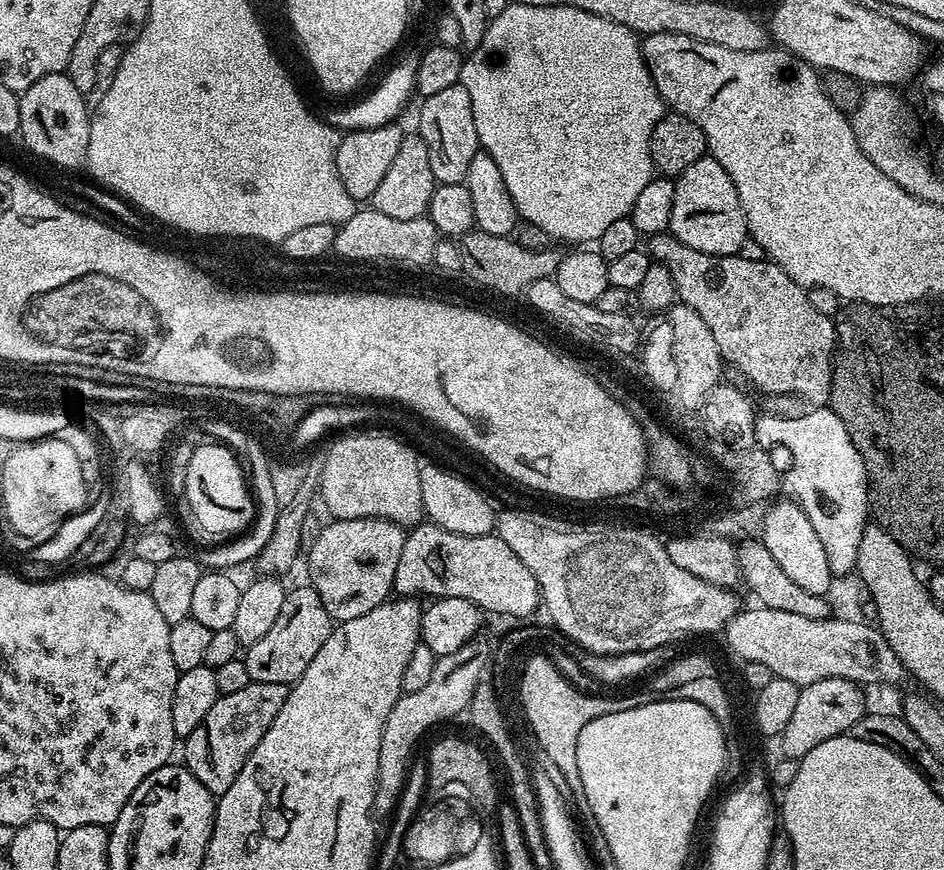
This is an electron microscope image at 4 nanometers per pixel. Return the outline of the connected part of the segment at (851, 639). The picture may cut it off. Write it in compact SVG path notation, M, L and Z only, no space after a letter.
M753 607L746 609L745 612L744 609L737 611L736 615L728 621L728 627L722 632L722 636L728 639L729 646L741 656L741 661L762 662L770 668L773 676L781 676L801 686L822 682L822 678L846 678L861 686L900 684L904 678L906 679L902 662L890 648L890 644L875 623L846 622L835 618L815 620L802 618L798 614L786 614L786 610Z

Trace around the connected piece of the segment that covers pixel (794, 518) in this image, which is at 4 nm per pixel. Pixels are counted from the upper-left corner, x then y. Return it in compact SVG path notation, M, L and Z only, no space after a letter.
M787 499L775 501L763 513L760 539L792 581L808 592L827 595L833 575L827 561L826 550L823 549L822 542L819 541L818 534L814 531L814 526L811 525L799 504L793 499Z

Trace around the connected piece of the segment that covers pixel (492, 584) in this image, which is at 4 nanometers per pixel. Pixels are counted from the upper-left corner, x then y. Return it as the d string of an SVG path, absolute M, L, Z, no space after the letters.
M421 522L405 535L392 586L395 595L400 598L424 598L424 595L428 598L466 598L485 613L497 612L500 616L528 616L542 604L540 587L534 574L530 574L526 562L522 562L522 558L518 558L518 554L514 554L514 550L510 550L500 536L459 536L431 522Z

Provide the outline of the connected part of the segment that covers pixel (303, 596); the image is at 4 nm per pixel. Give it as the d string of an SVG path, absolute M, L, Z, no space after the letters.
M310 586L285 591L282 611L274 626L259 642L247 645L242 659L246 670L250 670L253 684L274 682L275 684L295 684L302 674L306 674L306 666L314 662L314 654L322 650L322 642L332 633L334 622L326 614L326 606L322 606L322 598Z

